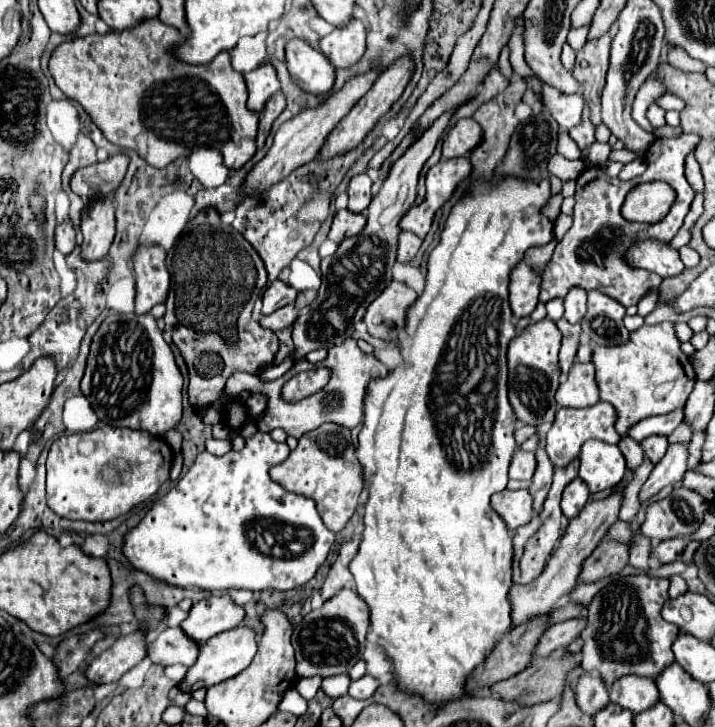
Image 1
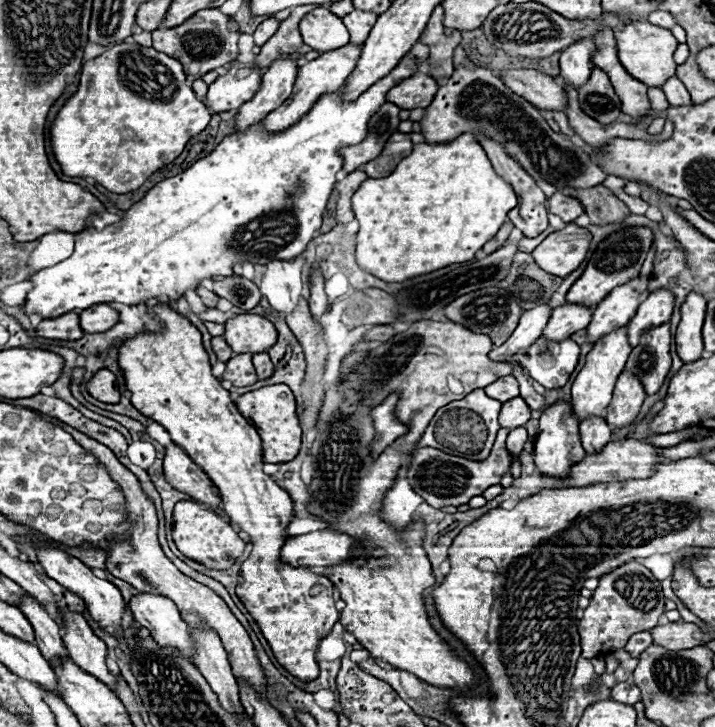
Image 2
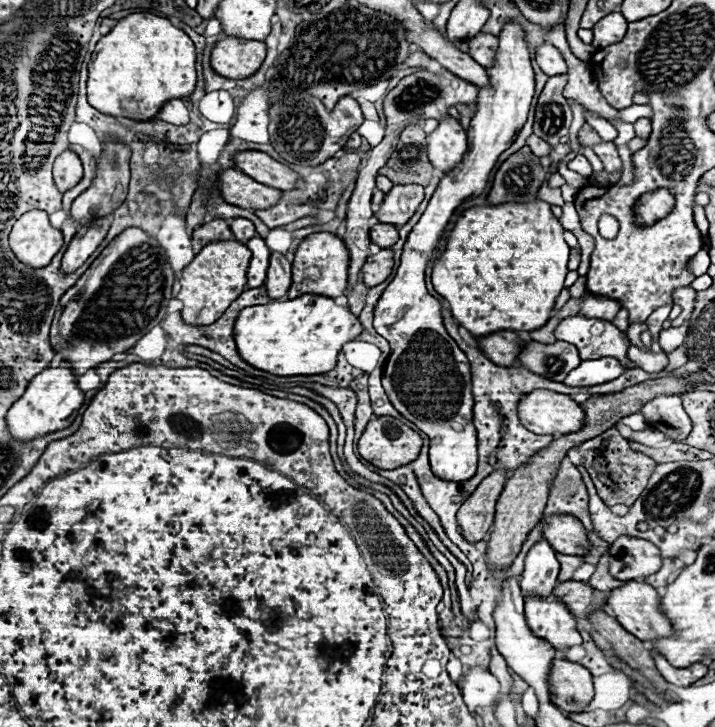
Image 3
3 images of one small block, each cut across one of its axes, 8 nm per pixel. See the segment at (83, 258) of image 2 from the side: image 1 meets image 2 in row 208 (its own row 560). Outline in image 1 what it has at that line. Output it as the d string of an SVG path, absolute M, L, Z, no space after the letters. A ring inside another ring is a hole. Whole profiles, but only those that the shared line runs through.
M256 432L246 438L242 450L230 450L224 456L200 452L180 482L166 496L156 500L140 524L124 536L122 554L134 568L180 588L292 590L306 584L324 564L336 534L324 526L314 500L286 492L280 484L270 480L268 470L286 460L288 454L288 444L274 442L266 432Z

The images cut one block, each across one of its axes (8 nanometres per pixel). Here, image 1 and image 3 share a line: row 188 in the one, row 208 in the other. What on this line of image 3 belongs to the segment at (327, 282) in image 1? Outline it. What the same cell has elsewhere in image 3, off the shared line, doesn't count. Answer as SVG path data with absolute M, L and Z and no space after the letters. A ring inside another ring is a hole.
M396 184L380 204L380 210L376 212L376 218L380 222L390 222L398 228L402 228L416 212L418 204L424 198L424 188L414 184Z

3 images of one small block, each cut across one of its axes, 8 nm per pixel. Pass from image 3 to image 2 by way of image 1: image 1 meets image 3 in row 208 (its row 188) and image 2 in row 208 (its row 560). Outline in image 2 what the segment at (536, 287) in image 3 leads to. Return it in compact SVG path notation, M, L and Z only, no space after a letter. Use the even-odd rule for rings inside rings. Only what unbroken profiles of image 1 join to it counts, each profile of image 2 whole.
M460 134L448 144L414 144L412 154L390 176L366 180L352 196L352 210L360 224L356 234L356 262L364 272L386 282L404 282L454 262L468 262L494 238L516 204L514 188L494 172L484 148L472 134Z

